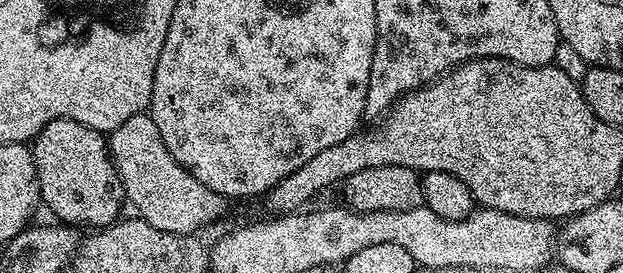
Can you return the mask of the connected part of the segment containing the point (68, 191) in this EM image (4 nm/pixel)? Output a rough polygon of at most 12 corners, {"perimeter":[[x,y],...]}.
{"perimeter":[[66,117],[30,146],[42,204],[64,225],[120,220],[102,133]]}

